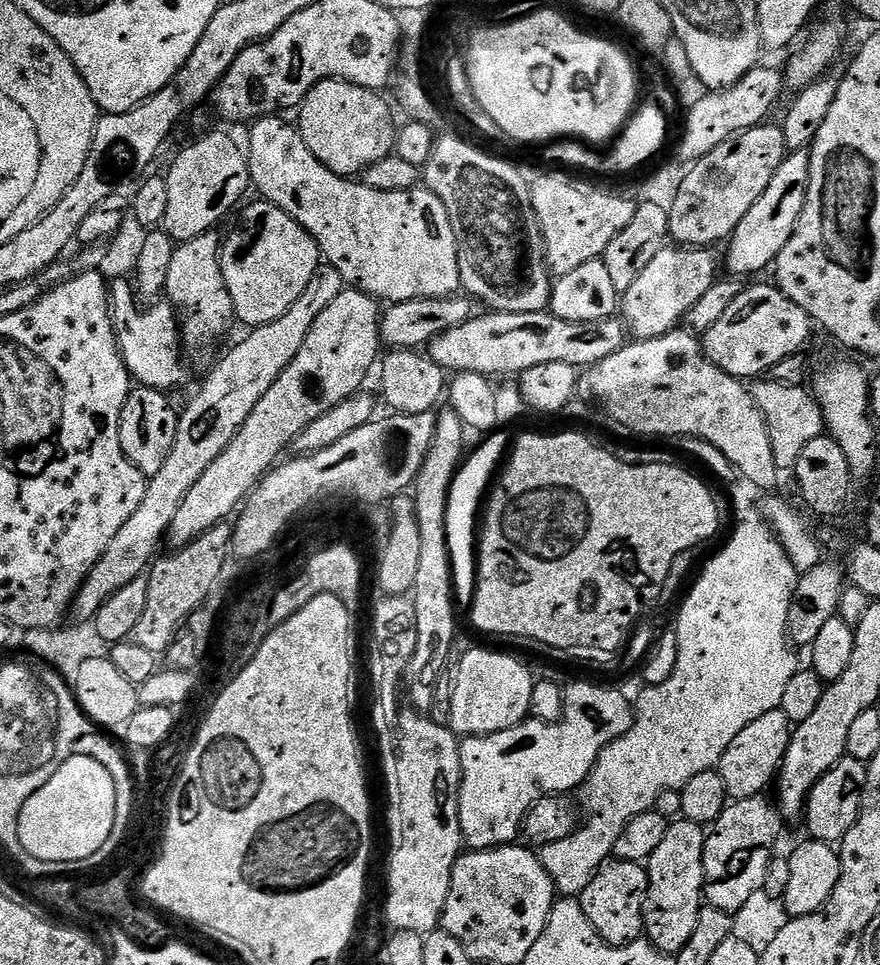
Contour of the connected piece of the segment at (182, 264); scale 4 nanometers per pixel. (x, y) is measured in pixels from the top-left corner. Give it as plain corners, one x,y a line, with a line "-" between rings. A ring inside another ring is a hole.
213,230
202,234
198,238
190,238
177,243
174,250
174,259
170,262
170,274
166,274
164,292
167,299
182,313
182,332
187,343
188,340
192,344
214,343
219,336
227,334
228,323
233,323
236,314
226,286
226,278
222,274
222,262
220,261
222,236
221,233
218,233
219,231

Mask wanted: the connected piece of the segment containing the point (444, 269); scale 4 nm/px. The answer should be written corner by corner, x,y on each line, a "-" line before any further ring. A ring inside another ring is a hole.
279,115
261,116
259,120
251,125
252,133
248,136
248,144
246,143
248,174
251,187
253,189
257,188
260,191
259,195
263,199
274,206
278,206
286,214
290,214
290,218
294,218
310,233
314,238
314,242
320,247
321,257
330,266
334,266
334,270
338,270
338,274
342,274
345,285
355,286
366,295
375,296
377,300
387,302
388,304
406,302
414,298
454,296
461,291
458,246
456,245
454,226
451,224
451,216
448,213
448,209
431,190
425,186
417,186
410,190
402,190
401,192
383,192
382,190
374,190
363,182
357,182
355,179
347,176
334,174
323,162
318,158
314,158
314,154
310,154
310,150
302,138
299,127
295,123
287,124
286,121
280,119
284,118
281,118

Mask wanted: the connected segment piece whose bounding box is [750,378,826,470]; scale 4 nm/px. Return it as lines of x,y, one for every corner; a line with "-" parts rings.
764,378
753,383
750,391
768,427
770,442
774,446
774,462
777,469
795,469
798,454
802,454
802,449
809,442
814,442
814,438
818,438
825,431
826,425
820,403
807,387
788,386
771,378

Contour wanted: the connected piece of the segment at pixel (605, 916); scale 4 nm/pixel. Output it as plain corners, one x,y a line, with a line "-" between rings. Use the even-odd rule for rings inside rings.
609,858
603,866
590,878
590,882
580,891
579,902
586,918
590,918
590,926
610,946
626,946
630,942
641,939
644,936
644,903
648,893
648,869
644,864
635,864

